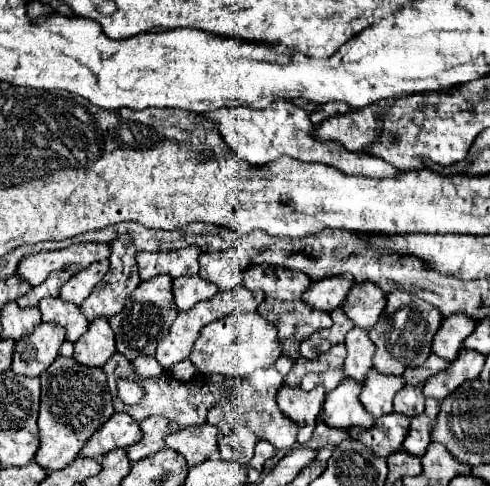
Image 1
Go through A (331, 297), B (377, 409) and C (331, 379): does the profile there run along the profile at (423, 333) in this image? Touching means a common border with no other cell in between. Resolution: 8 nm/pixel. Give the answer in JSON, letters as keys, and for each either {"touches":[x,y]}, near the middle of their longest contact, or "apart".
{"A":"apart","B":{"touches":[385,375]},"C":"apart"}

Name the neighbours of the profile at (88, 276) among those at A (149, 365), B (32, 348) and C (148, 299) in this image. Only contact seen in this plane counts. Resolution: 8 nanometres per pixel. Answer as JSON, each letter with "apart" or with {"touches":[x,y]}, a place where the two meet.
{"A":"apart","B":"apart","C":"apart"}

